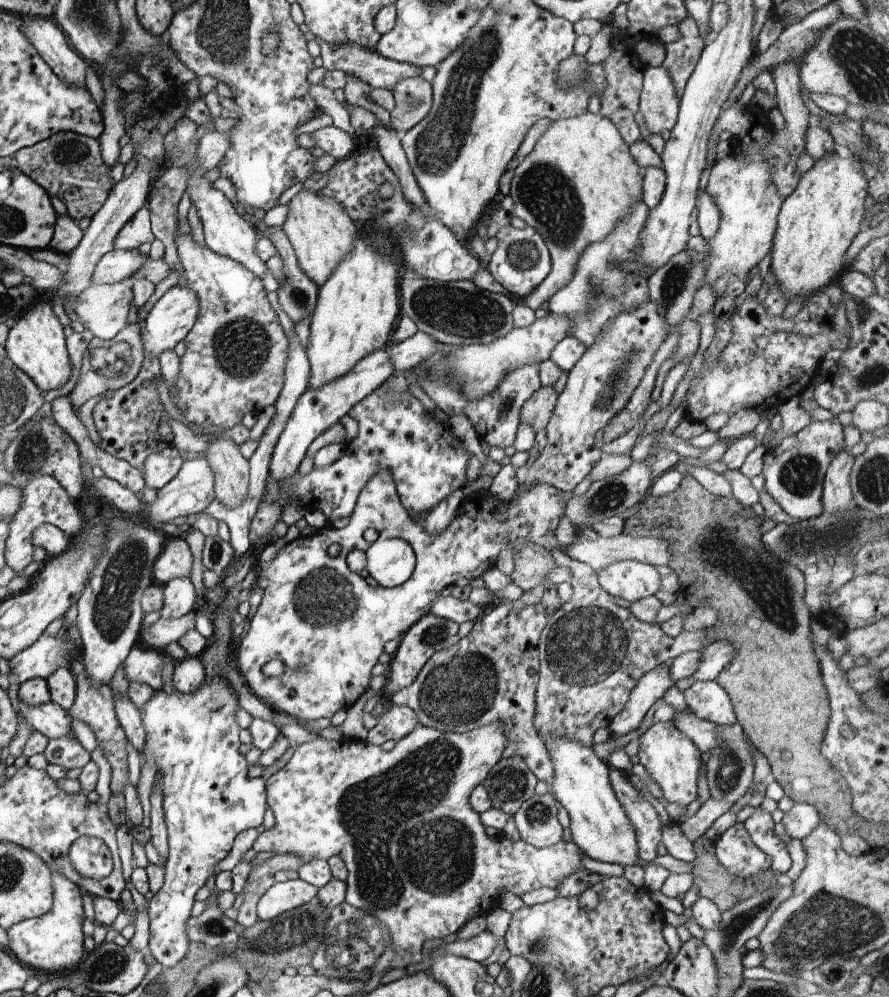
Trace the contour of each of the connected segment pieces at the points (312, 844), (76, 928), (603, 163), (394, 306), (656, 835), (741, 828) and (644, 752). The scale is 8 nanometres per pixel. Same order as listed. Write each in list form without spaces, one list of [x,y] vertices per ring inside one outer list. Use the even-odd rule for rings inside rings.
[[[418,723],[416,728],[404,738],[395,742],[390,751],[383,750],[380,745],[373,745],[366,740],[329,741],[324,737],[308,741],[296,748],[292,758],[278,772],[265,780],[267,806],[274,814],[275,822],[269,830],[262,830],[253,844],[253,850],[260,852],[274,852],[274,854],[296,855],[304,861],[310,859],[322,859],[339,855],[347,868],[347,891],[345,901],[352,907],[376,917],[385,928],[389,930],[393,949],[397,957],[390,964],[389,971],[416,963],[421,960],[421,948],[425,940],[434,938],[446,938],[448,934],[454,934],[467,922],[476,916],[487,916],[492,910],[500,908],[500,894],[502,890],[511,890],[514,894],[522,896],[525,892],[537,888],[555,888],[555,886],[568,875],[571,875],[581,863],[580,852],[582,850],[574,841],[560,841],[549,847],[536,848],[522,839],[512,842],[506,837],[489,838],[485,833],[485,826],[481,823],[479,814],[469,806],[469,794],[478,786],[488,774],[488,771],[502,758],[502,752],[507,746],[505,730],[498,723],[490,723],[483,727],[473,728],[463,733],[442,732],[434,727],[427,727]]]
[[[51,869],[52,882],[55,889],[54,907],[46,915],[32,917],[22,923],[11,926],[7,932],[7,950],[15,952],[24,964],[44,970],[46,974],[66,974],[78,966],[86,951],[84,950],[84,909],[82,908],[82,895],[76,883],[63,873]]]
[[[587,110],[584,114],[552,122],[532,152],[515,168],[510,191],[514,201],[512,213],[536,229],[551,256],[550,274],[525,298],[532,310],[540,308],[572,280],[581,252],[588,245],[603,241],[613,232],[620,218],[624,219],[633,205],[643,198],[643,177],[629,147],[608,117]]]
[[[357,234],[356,238],[352,252],[345,256],[332,276],[319,288],[305,350],[310,365],[307,391],[315,391],[342,378],[365,356],[384,348],[388,334],[393,331],[401,315],[398,267],[402,260],[380,256],[366,243],[365,235]]]
[[[611,769],[609,781],[616,798],[621,802],[626,816],[635,828],[638,856],[642,865],[656,858],[656,847],[662,840],[662,824],[654,806],[632,787],[627,775],[622,771]]]
[[[735,823],[731,828],[716,840],[716,858],[720,861],[728,874],[739,876],[740,879],[748,878],[760,870],[771,866],[772,857],[766,854],[748,834],[744,823]]]
[[[674,722],[656,723],[647,728],[640,737],[638,758],[648,776],[661,788],[663,803],[676,802],[688,806],[697,799],[697,780],[701,769],[701,751],[694,741],[685,735]]]

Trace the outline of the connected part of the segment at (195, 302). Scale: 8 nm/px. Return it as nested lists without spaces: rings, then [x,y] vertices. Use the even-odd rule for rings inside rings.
[[[188,284],[186,286],[175,285],[154,304],[145,318],[146,326],[141,333],[145,356],[156,355],[158,358],[162,352],[174,350],[180,340],[184,340],[188,332],[192,330],[199,315],[199,300],[196,291]]]

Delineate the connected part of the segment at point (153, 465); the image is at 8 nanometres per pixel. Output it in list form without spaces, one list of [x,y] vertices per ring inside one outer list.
[[[172,446],[150,454],[141,470],[145,486],[160,490],[178,474],[183,465],[178,451]]]

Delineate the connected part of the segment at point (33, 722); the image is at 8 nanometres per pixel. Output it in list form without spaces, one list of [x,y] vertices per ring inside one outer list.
[[[16,697],[15,699],[22,719],[26,720],[33,731],[41,732],[49,739],[59,739],[68,736],[74,737],[71,727],[71,716],[59,704],[50,702],[33,707],[27,703],[18,701]]]

